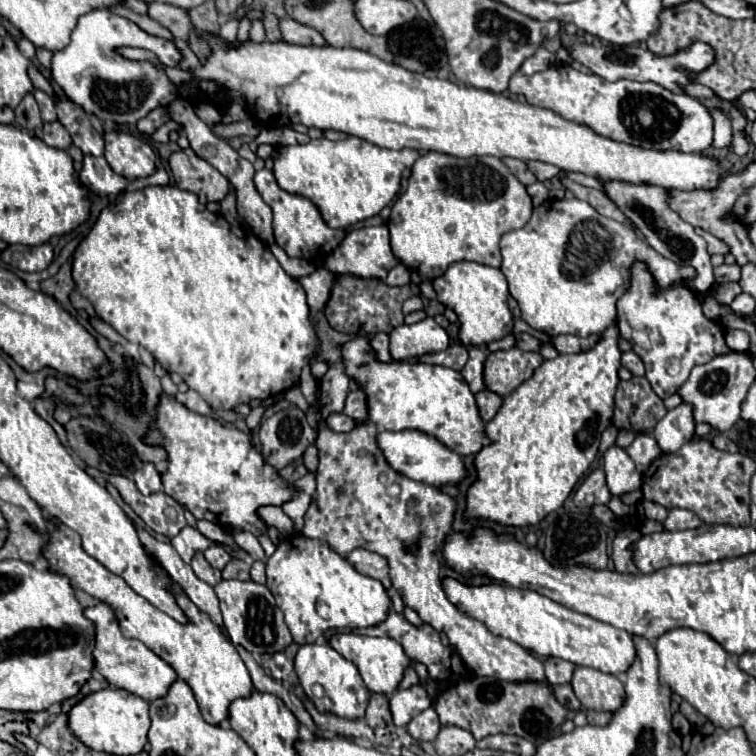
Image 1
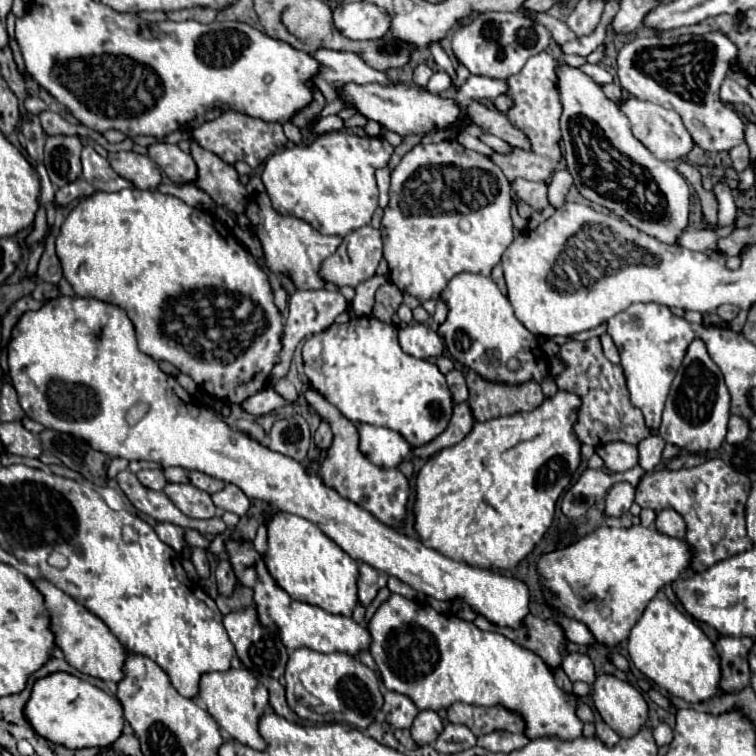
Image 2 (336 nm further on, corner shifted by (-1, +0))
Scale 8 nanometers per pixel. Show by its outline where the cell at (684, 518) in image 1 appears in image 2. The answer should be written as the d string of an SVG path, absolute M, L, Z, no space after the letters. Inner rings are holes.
M662 510L658 516L656 516L656 522L654 522L656 530L666 534L666 536L672 536L672 538L684 538L686 536L686 524L682 520L682 516L674 510Z

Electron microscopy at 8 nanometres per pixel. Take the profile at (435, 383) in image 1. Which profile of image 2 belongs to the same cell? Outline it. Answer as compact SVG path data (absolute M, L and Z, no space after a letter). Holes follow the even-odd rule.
M352 316L344 324L332 324L304 342L304 374L308 376L312 388L320 392L330 404L334 404L348 420L386 426L404 436L404 440L412 446L422 446L446 430L454 402L438 366L402 352L396 334L398 330L392 324L380 322L372 316Z

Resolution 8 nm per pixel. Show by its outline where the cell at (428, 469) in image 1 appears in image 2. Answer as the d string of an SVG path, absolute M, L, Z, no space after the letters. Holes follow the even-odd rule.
M356 424L360 436L360 452L376 466L396 468L404 458L410 456L412 446L394 430L372 426L372 424Z

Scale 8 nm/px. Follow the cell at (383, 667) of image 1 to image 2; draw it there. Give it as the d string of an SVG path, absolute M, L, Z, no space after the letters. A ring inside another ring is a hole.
M228 538L224 542L228 560L234 568L234 574L238 578L238 584L242 588L250 588L252 590L252 600L258 613L260 623L271 631L271 628L277 628L280 640L286 648L296 650L296 648L312 648L316 652L346 652L346 654L358 654L360 650L366 650L370 644L370 634L366 630L366 626L356 624L354 620L346 618L346 616L336 616L336 614L328 614L326 610L322 610L320 606L312 606L306 602L298 602L294 600L286 590L282 590L274 578L270 576L262 556L254 550L252 542L244 542L244 540L234 540Z

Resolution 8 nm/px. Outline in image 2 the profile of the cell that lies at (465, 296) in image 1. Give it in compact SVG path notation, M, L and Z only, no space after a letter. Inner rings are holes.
M462 272L456 274L446 290L442 292L442 300L448 306L448 318L444 324L438 326L438 334L444 340L448 352L452 354L454 360L458 360L460 364L468 366L470 370L474 370L478 376L486 378L488 382L502 382L508 386L520 386L522 382L542 382L550 370L548 370L548 358L540 356L542 348L536 340L536 336L524 328L524 324L514 316L514 310L508 302L508 298L498 290L498 286L494 284L492 278L480 276L480 274L470 274L470 272Z

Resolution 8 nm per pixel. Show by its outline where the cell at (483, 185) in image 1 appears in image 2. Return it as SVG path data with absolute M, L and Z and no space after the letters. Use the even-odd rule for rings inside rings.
M442 140L438 144L434 142L422 142L418 146L414 146L402 160L400 164L394 168L392 172L392 184L390 184L390 202L384 208L384 216L382 216L382 242L384 242L384 258L388 260L390 266L390 280L394 286L398 286L400 292L408 292L412 296L416 296L420 302L424 300L438 300L440 294L444 292L446 284L452 280L452 276L460 274L460 272L474 272L474 274L482 274L482 276L490 276L492 268L500 262L502 254L506 252L506 248L512 244L514 240L514 226L510 220L510 206L512 206L512 186L506 180L506 176L502 174L502 170L498 166L494 166L494 162L490 162L488 156L466 150L464 146L460 146L456 140Z

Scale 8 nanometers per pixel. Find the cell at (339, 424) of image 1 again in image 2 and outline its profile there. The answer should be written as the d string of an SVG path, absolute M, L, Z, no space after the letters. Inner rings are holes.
M262 388L260 392L256 392L256 394L252 394L250 398L246 398L246 400L240 404L240 408L242 408L244 412L248 412L248 414L262 416L262 414L274 410L274 408L284 406L284 404L286 404L284 398L278 396L272 388Z

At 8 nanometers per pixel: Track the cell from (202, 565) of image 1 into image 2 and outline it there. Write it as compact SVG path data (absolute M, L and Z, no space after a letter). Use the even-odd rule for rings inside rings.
M194 548L192 550L192 564L198 572L200 578L208 578L210 576L210 566L208 566L208 558L206 558L206 552L202 548Z

